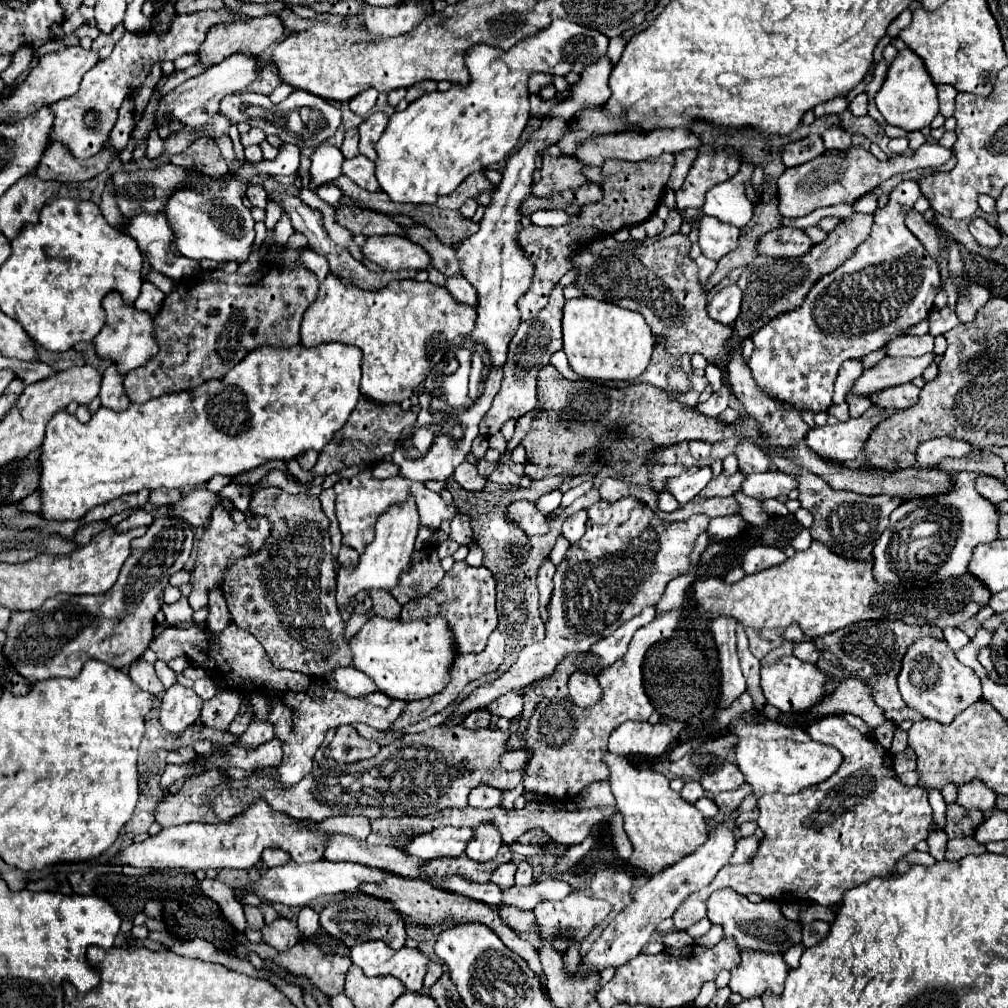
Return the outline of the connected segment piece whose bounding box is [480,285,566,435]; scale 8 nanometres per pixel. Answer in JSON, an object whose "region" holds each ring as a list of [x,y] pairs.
{"region":[[[556,285],[552,295],[550,295],[548,305],[534,319],[530,319],[530,323],[522,323],[518,327],[518,331],[512,337],[510,347],[508,347],[508,361],[506,361],[506,367],[504,367],[502,387],[496,393],[492,407],[488,409],[488,413],[484,415],[484,419],[480,423],[482,435],[498,433],[504,421],[522,417],[524,413],[528,413],[530,409],[536,407],[538,371],[548,365],[554,351],[562,349],[562,309],[564,309],[564,303],[566,303],[566,299],[562,295],[562,287]]]}

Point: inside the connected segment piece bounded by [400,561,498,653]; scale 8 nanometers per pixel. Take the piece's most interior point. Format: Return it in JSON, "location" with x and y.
{"location":[466,596]}

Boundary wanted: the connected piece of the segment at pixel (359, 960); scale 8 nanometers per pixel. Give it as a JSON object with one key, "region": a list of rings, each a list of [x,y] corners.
{"region":[[[366,941],[352,947],[350,959],[364,971],[364,975],[392,975],[400,979],[408,991],[422,989],[426,965],[430,961],[422,951],[410,947],[392,953],[384,941]]]}

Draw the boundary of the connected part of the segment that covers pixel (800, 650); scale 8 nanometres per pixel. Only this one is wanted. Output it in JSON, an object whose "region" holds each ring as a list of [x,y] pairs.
{"region":[[[804,641],[804,643],[798,643],[792,651],[794,657],[798,657],[800,661],[806,661],[806,663],[816,663],[818,661],[818,655],[820,651],[814,647],[814,643],[810,641]]]}

